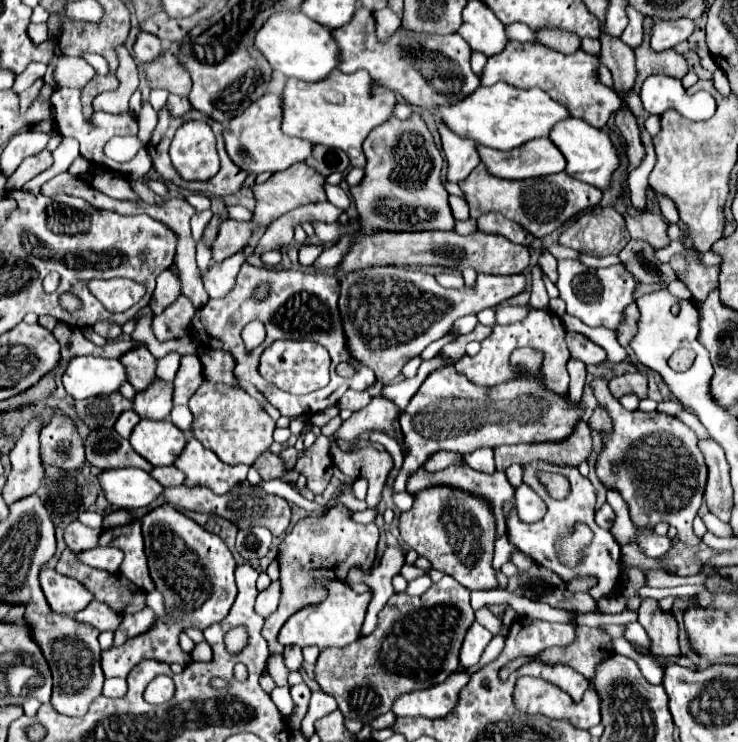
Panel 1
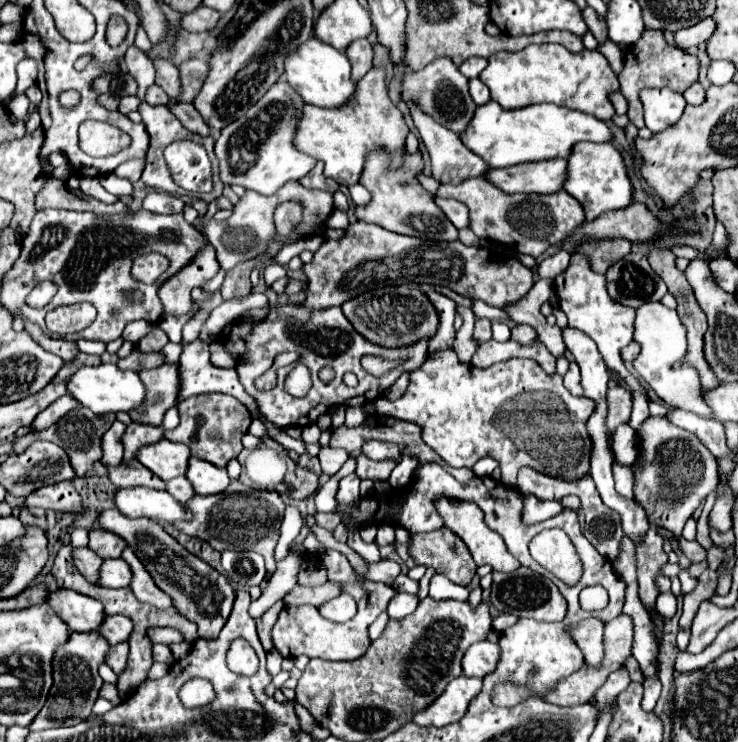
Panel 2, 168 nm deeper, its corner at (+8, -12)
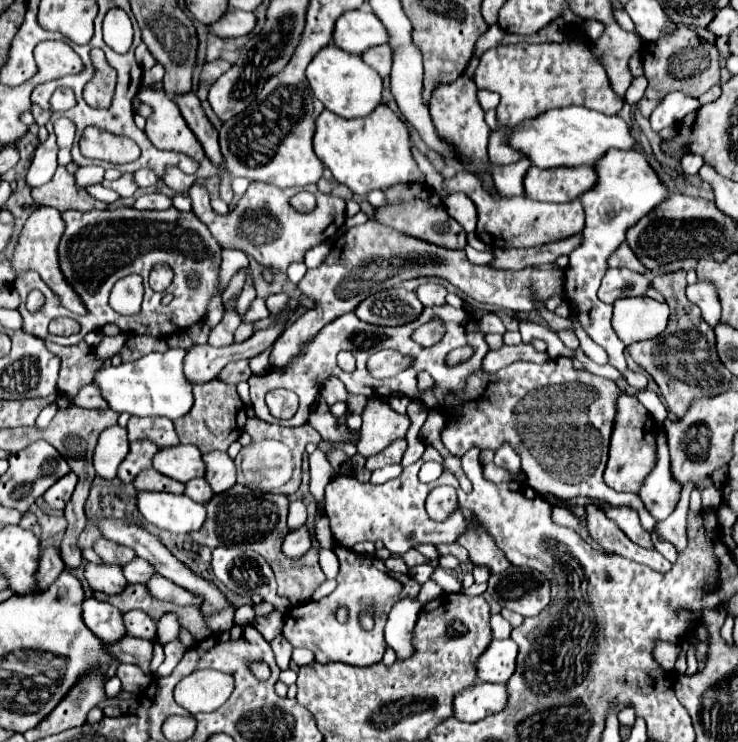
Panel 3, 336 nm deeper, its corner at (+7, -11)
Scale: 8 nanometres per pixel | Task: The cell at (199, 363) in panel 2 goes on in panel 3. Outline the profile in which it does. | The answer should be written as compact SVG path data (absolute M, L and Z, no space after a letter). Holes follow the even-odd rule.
M243 359L243 361L237 361L237 363L229 363L221 373L219 373L219 379L225 381L225 383L233 383L237 385L239 381L247 381L251 377L251 369L249 369L249 361Z

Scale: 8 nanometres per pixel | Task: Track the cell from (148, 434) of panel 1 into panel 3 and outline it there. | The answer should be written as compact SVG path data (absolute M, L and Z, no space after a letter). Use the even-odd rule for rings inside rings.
M177 445L177 447L159 449L153 459L153 467L159 473L173 477L175 481L181 481L181 483L187 483L189 479L205 475L201 451L197 451L197 447L193 445Z

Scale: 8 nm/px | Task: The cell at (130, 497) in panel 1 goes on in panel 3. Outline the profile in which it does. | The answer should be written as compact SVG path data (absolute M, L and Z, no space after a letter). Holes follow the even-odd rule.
M141 491L137 497L137 507L141 515L155 527L171 531L171 533L191 533L197 531L205 523L205 505L195 503L187 495L175 493L155 493L155 491Z

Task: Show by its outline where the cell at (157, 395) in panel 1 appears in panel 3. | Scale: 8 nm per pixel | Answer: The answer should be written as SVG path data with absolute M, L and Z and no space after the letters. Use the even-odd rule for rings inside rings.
M135 441L135 443L131 443L131 449L129 449L127 457L119 465L117 477L121 479L121 483L133 483L133 479L143 469L149 469L153 465L153 455L157 451L159 449L153 443L149 443L149 441Z

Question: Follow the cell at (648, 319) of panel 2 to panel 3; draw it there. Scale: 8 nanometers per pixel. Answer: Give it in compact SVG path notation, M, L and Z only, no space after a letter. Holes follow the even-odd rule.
M649 297L617 299L613 303L613 329L623 343L653 339L667 327L669 307Z

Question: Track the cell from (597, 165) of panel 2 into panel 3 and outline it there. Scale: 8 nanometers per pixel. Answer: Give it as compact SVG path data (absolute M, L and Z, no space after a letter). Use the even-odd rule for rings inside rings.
M609 149L607 155L595 165L597 169L597 185L587 191L581 197L587 225L581 231L581 245L569 255L569 267L565 269L565 295L567 299L579 307L579 319L587 335L601 345L607 355L609 364L619 370L628 383L638 391L647 387L647 378L642 373L629 370L626 366L625 343L617 337L617 333L611 327L611 305L605 305L597 297L597 289L601 283L601 277L605 275L607 267L591 267L589 263L605 263L621 243L625 243L627 229L637 223L641 217L645 217L653 207L663 203L669 197L667 185L659 179L655 169L649 165L647 157L639 151L621 151L621 149Z

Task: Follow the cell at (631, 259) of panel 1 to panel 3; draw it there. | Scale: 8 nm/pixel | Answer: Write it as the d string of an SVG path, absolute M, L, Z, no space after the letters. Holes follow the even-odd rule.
M609 269L599 287L599 299L603 303L615 303L619 297L631 295L645 295L651 287L645 275L635 273L631 269Z

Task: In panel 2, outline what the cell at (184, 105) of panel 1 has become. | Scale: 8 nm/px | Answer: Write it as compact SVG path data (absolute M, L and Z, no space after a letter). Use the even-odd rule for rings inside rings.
M188 102L184 104L168 104L170 112L182 122L182 126L194 134L200 136L208 136L208 126L204 124L204 120L200 120L200 114L196 112L196 108Z

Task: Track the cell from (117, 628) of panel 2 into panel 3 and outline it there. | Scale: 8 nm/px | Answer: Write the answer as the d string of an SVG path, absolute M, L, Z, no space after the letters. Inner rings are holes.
M129 611L125 613L125 627L131 637L153 639L157 635L157 623L145 611Z

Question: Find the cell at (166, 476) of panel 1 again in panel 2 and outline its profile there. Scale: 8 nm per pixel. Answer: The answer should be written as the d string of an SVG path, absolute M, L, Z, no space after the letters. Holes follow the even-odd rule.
M178 476L178 478L168 480L168 482L166 482L166 492L172 494L180 504L186 504L186 502L194 496L192 484L190 484L184 476Z

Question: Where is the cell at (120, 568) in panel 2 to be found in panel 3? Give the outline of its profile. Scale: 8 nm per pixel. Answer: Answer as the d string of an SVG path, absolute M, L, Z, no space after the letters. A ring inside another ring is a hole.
M135 557L131 563L123 567L123 575L127 583L147 583L157 571L153 571L151 563L145 563L145 559Z

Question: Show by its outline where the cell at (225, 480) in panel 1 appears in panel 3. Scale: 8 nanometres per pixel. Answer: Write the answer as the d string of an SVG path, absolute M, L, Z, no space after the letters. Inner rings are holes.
M211 451L203 455L205 479L215 493L223 493L235 485L235 465L225 451Z

